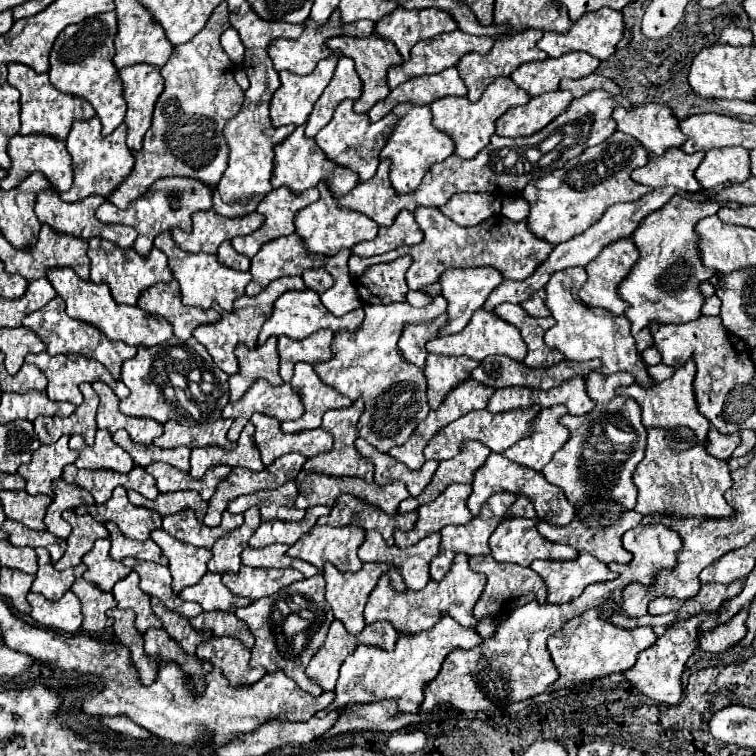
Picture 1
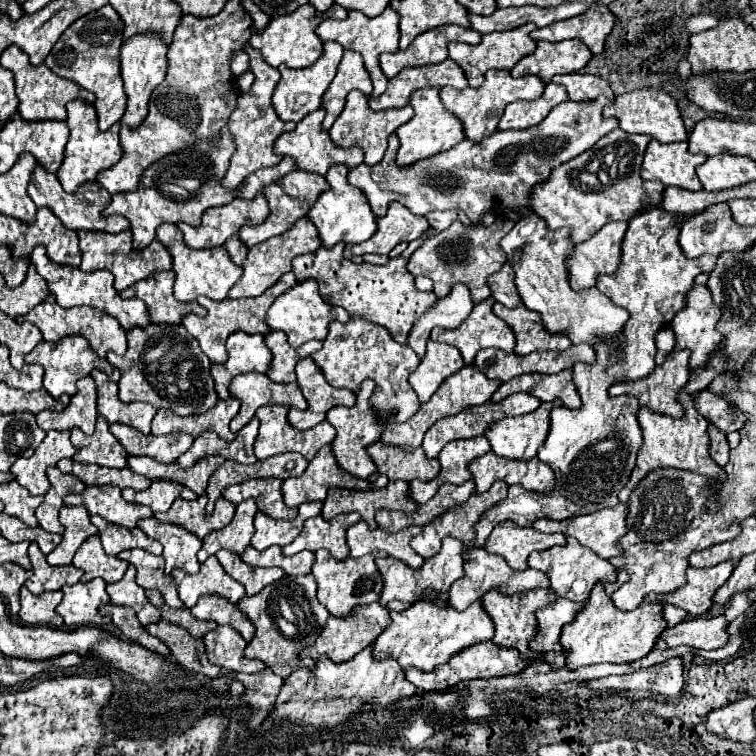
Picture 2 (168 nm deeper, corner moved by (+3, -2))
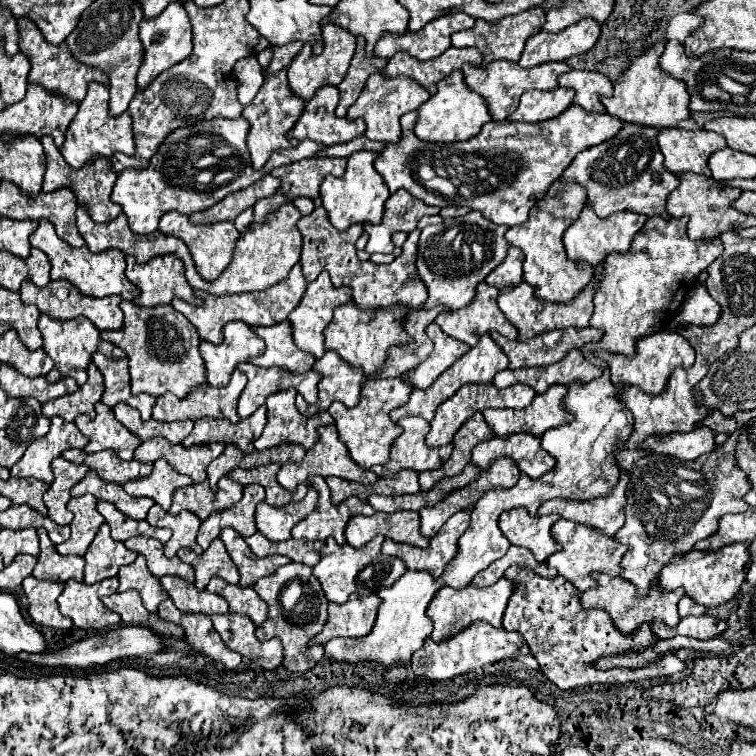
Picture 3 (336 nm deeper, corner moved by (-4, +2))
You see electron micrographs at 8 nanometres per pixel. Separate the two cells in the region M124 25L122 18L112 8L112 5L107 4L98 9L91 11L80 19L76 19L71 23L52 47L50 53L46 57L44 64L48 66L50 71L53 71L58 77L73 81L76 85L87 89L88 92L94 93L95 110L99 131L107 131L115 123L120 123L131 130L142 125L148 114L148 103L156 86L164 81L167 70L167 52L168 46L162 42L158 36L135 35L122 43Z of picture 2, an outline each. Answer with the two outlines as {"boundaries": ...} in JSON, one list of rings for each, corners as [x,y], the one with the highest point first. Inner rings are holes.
{"boundaries":[[[[107,4],[91,11],[71,23],[52,47],[44,64],[58,77],[73,81],[76,85],[94,93],[95,110],[99,131],[107,131],[122,120],[127,107],[127,96],[123,86],[120,67],[120,52],[124,25],[122,18]]],[[[135,35],[121,45],[120,71],[127,96],[127,107],[119,121],[131,130],[142,125],[148,114],[148,103],[156,86],[164,81],[167,70],[168,46],[158,36]]]]}

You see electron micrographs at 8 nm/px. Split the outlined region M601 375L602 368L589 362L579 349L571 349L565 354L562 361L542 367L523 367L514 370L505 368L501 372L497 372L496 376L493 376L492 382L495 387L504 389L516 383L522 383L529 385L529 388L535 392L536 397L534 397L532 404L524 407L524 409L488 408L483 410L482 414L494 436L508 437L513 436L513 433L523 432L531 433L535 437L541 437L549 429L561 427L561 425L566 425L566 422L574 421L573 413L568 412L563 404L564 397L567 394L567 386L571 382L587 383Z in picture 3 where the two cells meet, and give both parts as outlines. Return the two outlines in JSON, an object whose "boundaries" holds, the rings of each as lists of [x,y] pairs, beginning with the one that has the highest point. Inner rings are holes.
{"boundaries":[[[[571,349],[562,361],[542,367],[523,367],[522,369],[502,369],[493,376],[493,385],[498,389],[516,383],[529,385],[535,394],[543,394],[550,385],[569,386],[571,382],[587,383],[602,375],[602,368],[589,362],[579,349]]],[[[554,384],[550,385],[545,393],[536,394],[532,404],[529,404],[524,409],[511,408],[488,408],[482,411],[484,419],[493,431],[494,436],[508,437],[513,436],[513,433],[531,433],[535,437],[541,437],[543,433],[549,429],[561,427],[566,425],[566,422],[574,421],[574,415],[568,412],[563,404],[564,397],[567,394],[567,386]]]]}

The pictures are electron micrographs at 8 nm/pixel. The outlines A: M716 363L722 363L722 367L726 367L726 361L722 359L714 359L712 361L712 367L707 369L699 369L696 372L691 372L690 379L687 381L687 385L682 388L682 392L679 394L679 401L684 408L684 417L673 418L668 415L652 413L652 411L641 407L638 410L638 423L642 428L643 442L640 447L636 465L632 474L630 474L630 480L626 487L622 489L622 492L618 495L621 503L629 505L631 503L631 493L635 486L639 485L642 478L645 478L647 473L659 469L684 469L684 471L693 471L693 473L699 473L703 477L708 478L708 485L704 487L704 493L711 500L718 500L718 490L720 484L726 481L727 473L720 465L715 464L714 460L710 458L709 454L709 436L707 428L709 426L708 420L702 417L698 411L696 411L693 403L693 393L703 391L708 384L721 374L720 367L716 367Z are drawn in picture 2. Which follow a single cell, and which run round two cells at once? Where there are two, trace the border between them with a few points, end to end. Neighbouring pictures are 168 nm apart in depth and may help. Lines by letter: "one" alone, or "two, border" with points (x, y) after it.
A: one

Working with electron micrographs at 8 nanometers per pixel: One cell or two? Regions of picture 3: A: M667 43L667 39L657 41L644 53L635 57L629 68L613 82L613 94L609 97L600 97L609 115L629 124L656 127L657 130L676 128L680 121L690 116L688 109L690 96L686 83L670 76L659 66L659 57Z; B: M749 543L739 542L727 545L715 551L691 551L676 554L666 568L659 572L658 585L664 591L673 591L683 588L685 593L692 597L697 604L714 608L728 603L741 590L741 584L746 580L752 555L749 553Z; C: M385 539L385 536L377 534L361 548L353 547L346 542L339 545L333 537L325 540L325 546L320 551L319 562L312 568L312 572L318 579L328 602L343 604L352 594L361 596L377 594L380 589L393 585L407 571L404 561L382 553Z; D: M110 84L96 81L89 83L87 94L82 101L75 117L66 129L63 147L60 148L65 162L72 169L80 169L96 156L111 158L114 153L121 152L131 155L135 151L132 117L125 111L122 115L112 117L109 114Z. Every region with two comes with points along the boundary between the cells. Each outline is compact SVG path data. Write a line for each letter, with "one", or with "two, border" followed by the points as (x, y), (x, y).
A: one
B: one
C: one
D: one

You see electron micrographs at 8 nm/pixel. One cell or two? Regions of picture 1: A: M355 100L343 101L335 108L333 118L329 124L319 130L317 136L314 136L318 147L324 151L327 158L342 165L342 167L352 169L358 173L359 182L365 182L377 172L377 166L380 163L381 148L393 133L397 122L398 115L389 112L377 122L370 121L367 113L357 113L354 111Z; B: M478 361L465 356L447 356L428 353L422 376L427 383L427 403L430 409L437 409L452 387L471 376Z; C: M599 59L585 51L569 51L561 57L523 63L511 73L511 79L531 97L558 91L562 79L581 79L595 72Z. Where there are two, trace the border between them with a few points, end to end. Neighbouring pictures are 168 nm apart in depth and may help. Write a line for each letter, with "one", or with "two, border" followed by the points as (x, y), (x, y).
A: one
B: one
C: one

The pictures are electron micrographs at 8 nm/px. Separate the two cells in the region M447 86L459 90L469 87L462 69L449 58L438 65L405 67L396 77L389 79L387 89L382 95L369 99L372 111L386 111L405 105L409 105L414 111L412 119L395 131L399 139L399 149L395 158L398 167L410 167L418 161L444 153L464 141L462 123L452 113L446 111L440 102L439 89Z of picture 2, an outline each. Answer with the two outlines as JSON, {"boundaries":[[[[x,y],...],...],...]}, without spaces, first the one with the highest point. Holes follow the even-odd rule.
{"boundaries":[[[[445,59],[438,65],[405,67],[396,77],[389,79],[382,95],[369,99],[369,107],[372,111],[402,108],[408,105],[410,95],[417,89],[447,86],[459,90],[469,87],[464,72],[452,59]]],[[[435,87],[417,89],[410,95],[408,105],[413,109],[414,115],[410,121],[395,131],[399,139],[399,149],[395,158],[398,167],[410,167],[418,161],[444,153],[464,141],[462,123],[442,106],[439,89]]]]}

